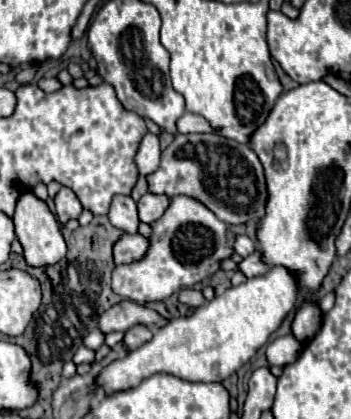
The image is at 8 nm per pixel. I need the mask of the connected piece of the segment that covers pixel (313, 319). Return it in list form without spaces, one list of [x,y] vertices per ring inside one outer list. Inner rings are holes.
[[[304,303],[292,321],[292,333],[298,341],[308,343],[320,331],[320,325],[322,325],[322,311],[318,309],[318,305]]]

